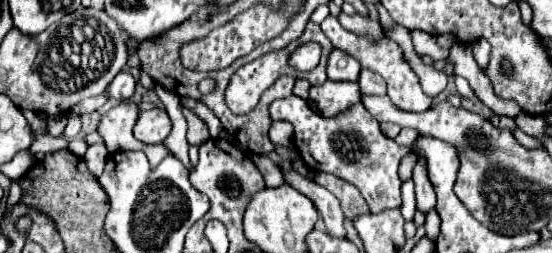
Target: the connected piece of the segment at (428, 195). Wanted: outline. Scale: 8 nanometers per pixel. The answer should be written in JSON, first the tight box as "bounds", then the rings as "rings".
{"bounds":[414,160,436,214],"rings":[[[418,160],[416,168],[414,168],[414,186],[416,186],[416,208],[422,214],[428,214],[430,208],[436,206],[436,194],[432,190],[432,184],[426,176],[426,164],[422,164],[422,160]]]}

